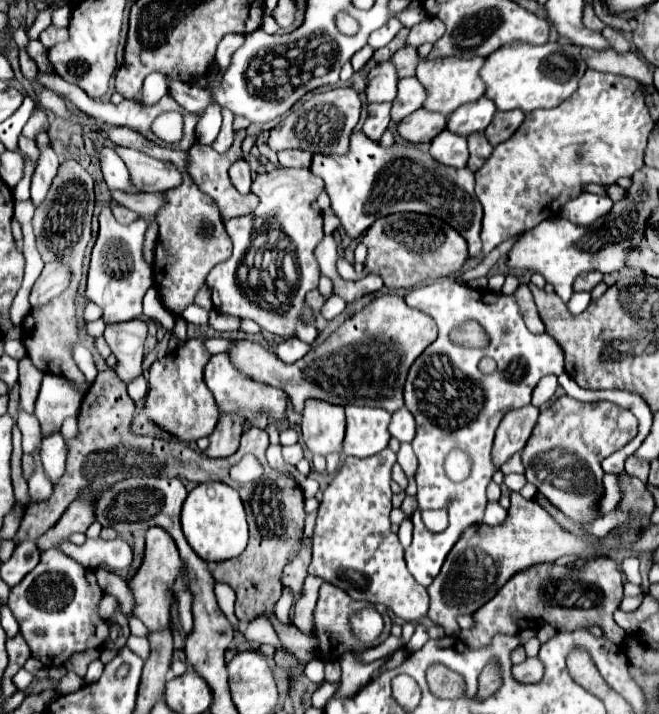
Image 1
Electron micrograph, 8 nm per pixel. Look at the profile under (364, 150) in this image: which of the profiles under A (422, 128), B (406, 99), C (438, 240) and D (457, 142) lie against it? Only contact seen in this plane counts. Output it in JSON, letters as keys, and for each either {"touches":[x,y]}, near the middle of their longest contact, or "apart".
{"A":{"touches":[411,142]},"B":"apart","C":{"touches":[426,214]},"D":{"touches":[441,162]}}

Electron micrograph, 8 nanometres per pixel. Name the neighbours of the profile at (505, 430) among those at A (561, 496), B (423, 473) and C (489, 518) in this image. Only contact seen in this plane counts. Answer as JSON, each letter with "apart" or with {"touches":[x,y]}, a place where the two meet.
{"A":{"touches":[532,430]},"B":{"touches":[496,431]},"C":"apart"}

